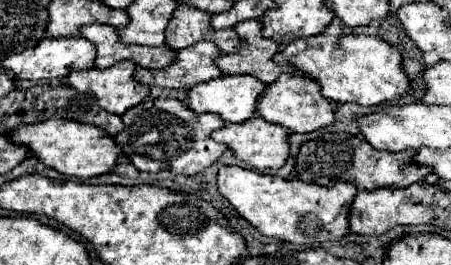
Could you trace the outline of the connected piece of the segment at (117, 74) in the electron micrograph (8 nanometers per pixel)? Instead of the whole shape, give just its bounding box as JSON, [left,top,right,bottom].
[65,60,151,116]

